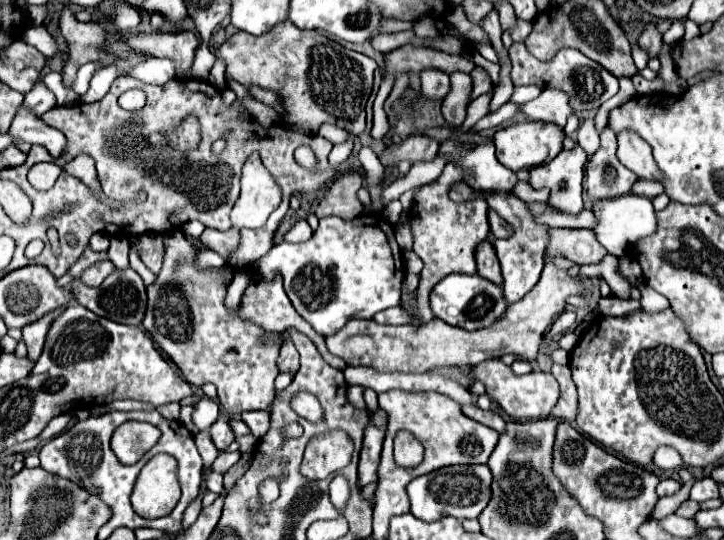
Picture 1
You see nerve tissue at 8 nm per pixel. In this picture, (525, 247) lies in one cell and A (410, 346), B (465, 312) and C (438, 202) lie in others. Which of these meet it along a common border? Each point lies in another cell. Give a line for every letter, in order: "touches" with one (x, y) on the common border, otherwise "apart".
A: touches (524, 295)
B: touches (504, 295)
C: touches (486, 202)

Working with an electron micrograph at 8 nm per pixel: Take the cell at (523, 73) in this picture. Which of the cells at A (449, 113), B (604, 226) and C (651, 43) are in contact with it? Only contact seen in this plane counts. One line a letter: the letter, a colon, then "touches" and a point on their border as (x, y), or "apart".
A: apart
B: apart
C: apart

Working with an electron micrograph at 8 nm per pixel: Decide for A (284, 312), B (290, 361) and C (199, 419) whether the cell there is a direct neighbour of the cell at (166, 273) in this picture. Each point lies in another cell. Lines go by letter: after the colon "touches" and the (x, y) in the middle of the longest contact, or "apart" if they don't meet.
A: touches (258, 323)
B: touches (279, 354)
C: touches (218, 404)

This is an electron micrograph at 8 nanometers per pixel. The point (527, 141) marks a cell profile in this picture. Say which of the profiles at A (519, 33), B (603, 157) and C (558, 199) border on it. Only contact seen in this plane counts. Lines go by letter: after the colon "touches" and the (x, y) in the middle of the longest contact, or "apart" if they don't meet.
A: apart
B: apart
C: touches (546, 161)

